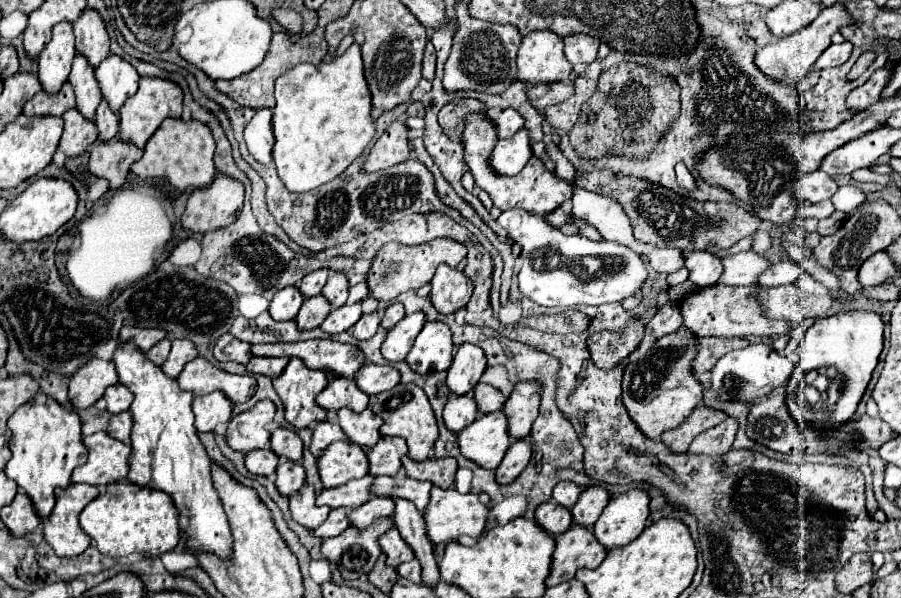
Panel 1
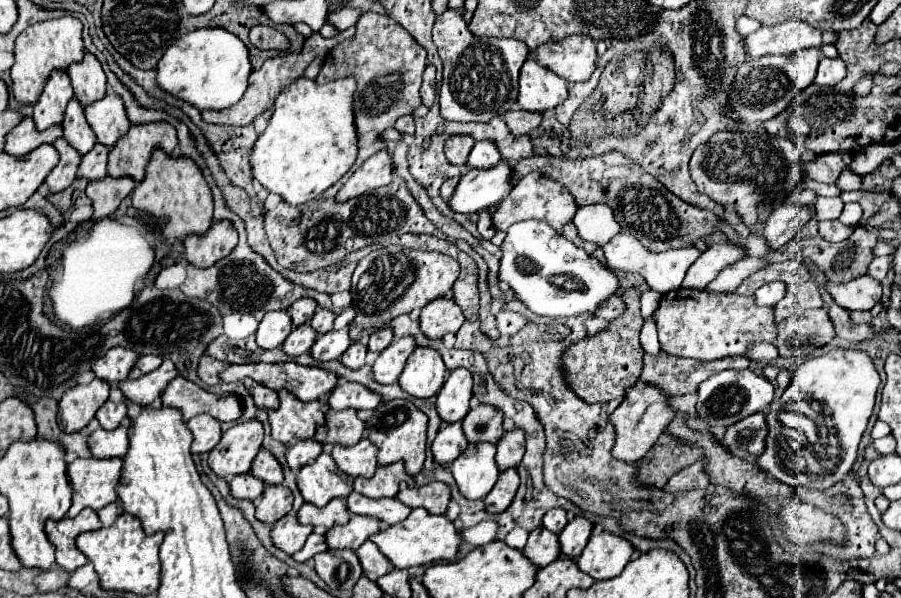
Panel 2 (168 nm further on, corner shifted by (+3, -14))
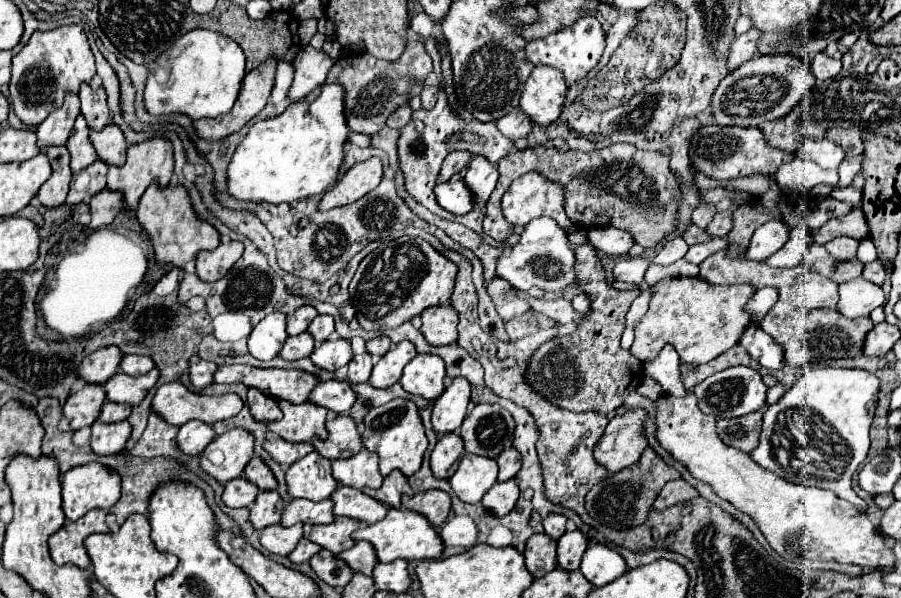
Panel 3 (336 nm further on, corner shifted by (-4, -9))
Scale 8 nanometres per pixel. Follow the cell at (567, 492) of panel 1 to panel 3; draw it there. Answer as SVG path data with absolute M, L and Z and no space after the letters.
M551 513L547 519L543 519L543 531L545 531L553 541L557 541L557 539L565 533L565 523L567 523L567 519L565 519L563 515Z

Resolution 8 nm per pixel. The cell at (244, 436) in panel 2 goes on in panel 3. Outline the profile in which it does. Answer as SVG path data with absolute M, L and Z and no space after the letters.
M231 429L215 437L199 455L201 469L219 483L241 477L247 461L253 457L253 435L243 429Z

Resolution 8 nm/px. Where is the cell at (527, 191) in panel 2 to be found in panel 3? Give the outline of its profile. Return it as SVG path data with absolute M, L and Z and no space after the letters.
M527 173L513 181L503 195L503 215L513 225L527 225L537 217L551 217L563 231L573 231L573 221L565 217L565 201L559 185L543 181L537 173Z

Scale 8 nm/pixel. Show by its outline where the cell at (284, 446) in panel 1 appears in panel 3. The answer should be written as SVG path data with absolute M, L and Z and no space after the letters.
M253 457L253 459L247 463L243 475L245 475L247 481L251 481L253 485L257 485L259 491L271 491L271 489L277 487L277 481L275 481L271 469L269 469L259 457Z

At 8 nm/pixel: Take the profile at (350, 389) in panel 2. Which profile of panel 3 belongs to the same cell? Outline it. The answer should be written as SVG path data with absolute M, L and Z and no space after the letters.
M325 381L315 385L315 389L309 393L309 403L325 407L337 415L345 415L351 409L351 403L355 403L355 393L347 381Z

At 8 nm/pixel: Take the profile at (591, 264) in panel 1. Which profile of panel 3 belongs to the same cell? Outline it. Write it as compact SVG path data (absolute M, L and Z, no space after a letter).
M539 217L525 227L521 241L511 249L511 253L497 259L497 277L509 281L519 291L539 287L541 291L557 293L573 285L573 265L575 251L567 241L567 233L559 229L559 225L549 217Z

